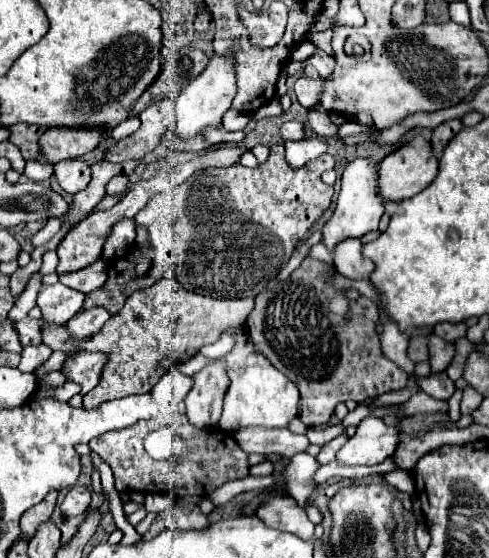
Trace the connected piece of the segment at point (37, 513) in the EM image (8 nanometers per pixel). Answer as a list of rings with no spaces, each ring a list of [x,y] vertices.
[[[49,492],[49,496],[41,502],[41,504],[37,504],[37,506],[33,506],[33,508],[29,508],[25,514],[23,514],[23,518],[21,518],[21,536],[27,540],[29,538],[29,534],[33,532],[33,530],[37,530],[35,526],[39,524],[41,526],[41,522],[47,522],[49,518],[51,518],[51,514],[53,514],[53,508],[55,508],[55,502],[57,502],[57,492]]]

